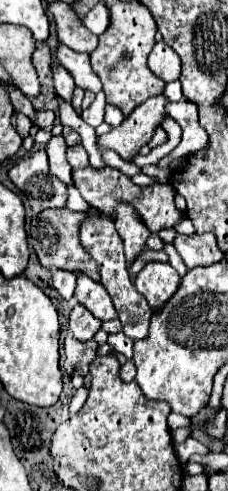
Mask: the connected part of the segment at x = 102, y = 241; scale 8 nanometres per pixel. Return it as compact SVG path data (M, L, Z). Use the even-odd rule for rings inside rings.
M89 208L85 212L85 220L81 222L81 244L83 248L93 256L93 260L99 266L99 274L101 274L101 284L107 288L107 292L113 298L115 310L119 314L119 320L123 324L123 332L137 340L137 338L145 338L147 330L149 330L149 318L153 314L151 306L145 302L145 298L135 290L129 272L127 272L127 260L125 260L125 252L123 252L123 242L121 236L115 228L115 220L111 216L105 216L103 212L99 212L97 208Z

